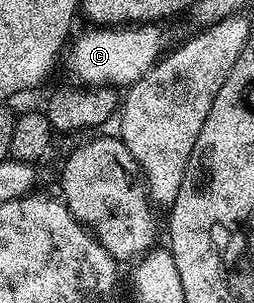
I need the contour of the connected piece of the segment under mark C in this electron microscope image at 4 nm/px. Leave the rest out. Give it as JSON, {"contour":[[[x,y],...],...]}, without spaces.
{"contour":[[[142,23],[140,25],[122,25],[119,27],[94,26],[93,31],[85,31],[73,43],[73,71],[82,79],[82,84],[92,85],[94,88],[106,86],[112,89],[128,89],[138,83],[161,58],[165,47],[165,35],[158,28],[158,24]]]}

